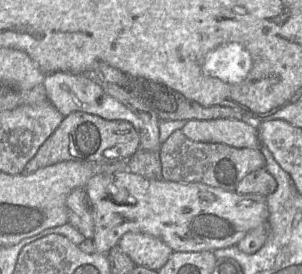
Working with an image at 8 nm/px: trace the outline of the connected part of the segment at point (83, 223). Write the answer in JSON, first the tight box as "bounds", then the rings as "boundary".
{"bounds":[67,188,93,239],"boundary":[[[84,188],[74,189],[67,197],[68,224],[76,228],[85,239],[93,239],[92,206]]]}

